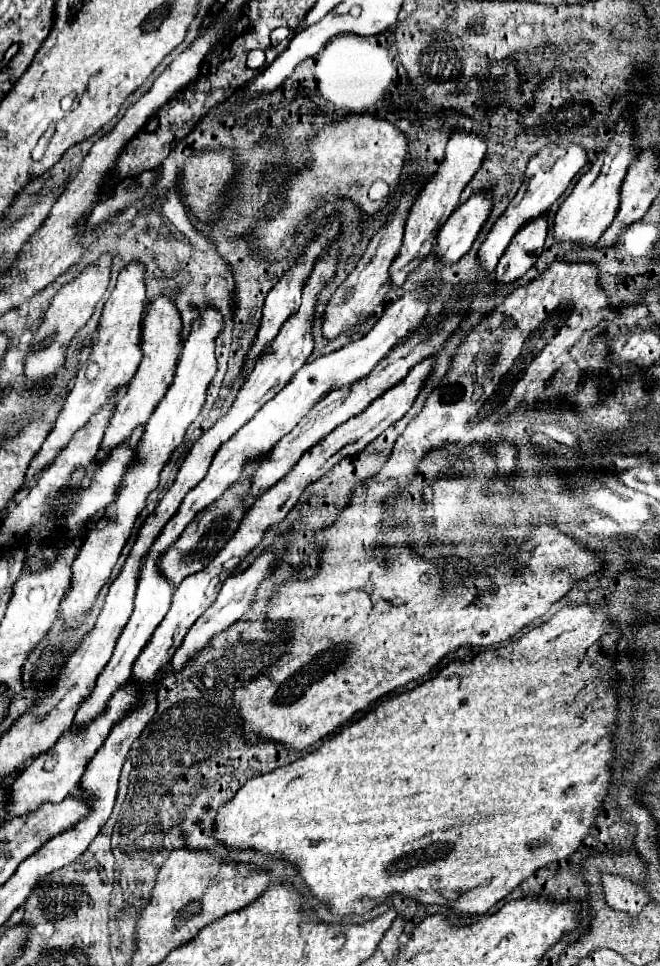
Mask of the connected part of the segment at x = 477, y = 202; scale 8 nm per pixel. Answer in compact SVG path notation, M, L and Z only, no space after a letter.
M475 194L465 204L459 204L437 234L433 254L441 264L455 264L465 256L475 242L483 222L491 212L491 196Z

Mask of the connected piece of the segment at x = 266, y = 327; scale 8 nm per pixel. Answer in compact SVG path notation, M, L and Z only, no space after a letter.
M335 220L335 222L329 224L329 226L325 226L323 234L321 234L319 238L315 238L315 240L307 246L307 254L305 254L303 262L301 262L301 264L295 264L295 266L287 272L287 276L285 276L285 278L283 278L283 280L281 280L281 282L279 282L279 284L277 284L277 286L267 294L267 298L265 298L265 306L263 306L263 316L261 316L259 330L257 330L257 334L255 334L255 338L253 338L253 346L251 346L251 350L249 350L249 354L247 354L245 362L243 362L241 374L239 374L241 380L247 380L247 374L251 374L251 370L255 368L253 364L259 360L259 356L261 356L263 350L265 350L265 346L267 346L269 342L275 340L275 334L279 334L279 326L283 326L283 322L287 322L287 318L291 318L291 314L295 314L295 310L299 310L299 306L301 306L301 290L303 290L305 280L307 280L309 274L311 274L313 260L317 258L317 254L321 252L321 248L323 248L329 240L335 238L337 230L339 230L339 220Z

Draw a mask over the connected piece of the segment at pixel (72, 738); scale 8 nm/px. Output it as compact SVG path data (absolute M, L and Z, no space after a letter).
M127 682L127 686L123 686L123 690L119 690L119 694L111 696L111 702L107 702L107 710L103 714L99 714L99 718L95 718L95 722L89 722L79 732L67 730L67 734L63 734L63 738L59 738L59 742L51 750L47 750L47 754L41 754L39 758L35 758L35 762L31 762L27 766L27 770L23 770L21 776L9 786L9 790L11 790L9 820L37 810L37 806L43 802L61 802L65 796L75 794L75 790L79 790L81 776L83 776L83 770L87 768L87 762L103 746L103 742L107 740L107 734L111 732L115 722L119 722L119 718L123 718L123 714L127 714L127 710L131 710L131 706L135 706L135 686L131 686L131 682Z

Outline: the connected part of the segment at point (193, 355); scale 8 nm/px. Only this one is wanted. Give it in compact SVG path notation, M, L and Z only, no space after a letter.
M213 308L207 310L191 326L191 332L183 344L183 352L177 362L175 378L173 378L167 394L163 396L163 402L159 402L159 406L155 408L155 414L151 414L149 422L145 424L145 432L143 432L141 440L133 448L135 460L129 466L127 474L123 476L123 482L117 488L117 498L105 508L103 518L99 518L95 524L91 524L87 538L81 546L81 552L79 552L77 560L73 562L71 590L59 608L59 612L65 620L65 626L73 626L75 622L79 622L79 618L93 606L101 586L109 580L117 558L133 532L135 520L139 518L139 514L143 512L143 508L147 504L147 496L159 486L161 470L171 460L171 454L175 452L175 448L179 448L183 444L183 436L185 436L189 424L199 416L199 412L205 404L207 386L217 372L217 360L215 360L213 352L215 352L215 336L221 332L221 328L223 328L221 314Z

